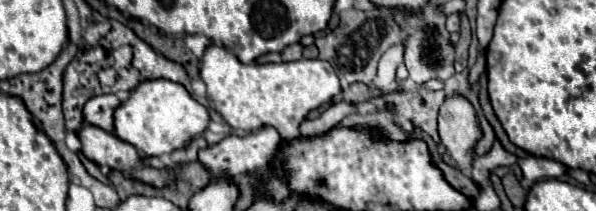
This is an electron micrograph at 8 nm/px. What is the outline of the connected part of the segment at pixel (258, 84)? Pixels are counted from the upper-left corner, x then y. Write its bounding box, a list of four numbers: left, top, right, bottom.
[199,44,341,140]

